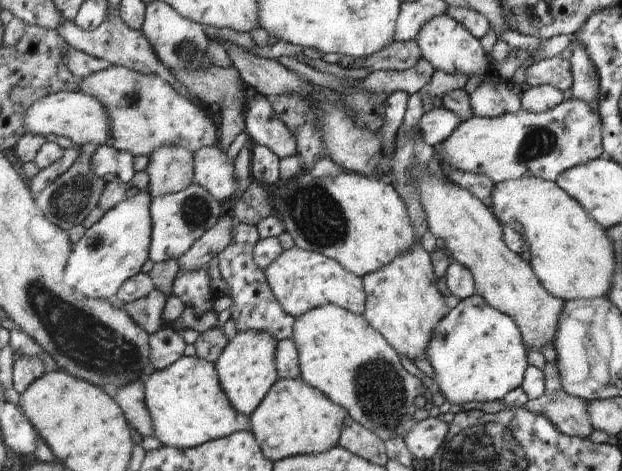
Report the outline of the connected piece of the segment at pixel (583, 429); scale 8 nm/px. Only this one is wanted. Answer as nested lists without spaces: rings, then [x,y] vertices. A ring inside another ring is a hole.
[[[547,361],[542,372],[545,378],[543,396],[530,399],[525,404],[526,410],[545,416],[566,436],[589,439],[594,429],[589,420],[587,401],[562,390],[556,362]]]

